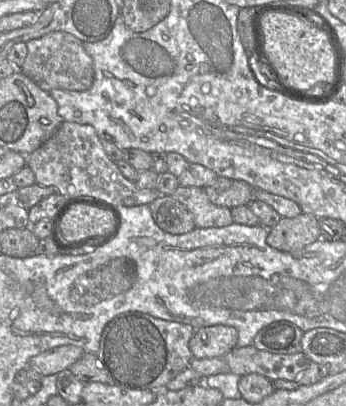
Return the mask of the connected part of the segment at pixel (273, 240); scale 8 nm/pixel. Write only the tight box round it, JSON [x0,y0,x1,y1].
[267,213,320,252]

